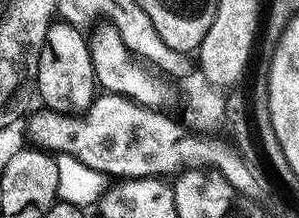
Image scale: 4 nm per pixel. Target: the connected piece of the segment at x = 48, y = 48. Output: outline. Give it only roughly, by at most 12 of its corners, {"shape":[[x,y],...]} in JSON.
{"shape":[[60,20],[38,63],[44,109],[86,112],[97,85],[90,41]]}

